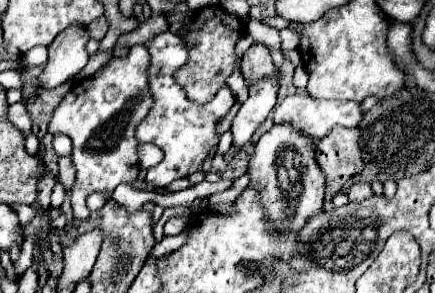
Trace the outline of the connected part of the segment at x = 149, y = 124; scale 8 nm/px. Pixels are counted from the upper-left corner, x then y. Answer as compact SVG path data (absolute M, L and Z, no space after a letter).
M161 32L153 40L145 44L151 56L151 66L147 70L149 76L149 90L153 96L153 108L149 110L147 118L137 126L135 138L139 142L151 142L157 144L163 152L165 158L147 170L147 182L163 188L171 184L177 178L191 176L195 172L209 172L211 160L217 152L219 136L217 136L217 124L227 116L229 108L233 106L235 98L227 88L221 88L221 92L215 94L213 100L207 104L197 104L191 102L185 94L185 90L175 82L175 72L187 64L189 54L187 54L187 44L179 34L173 32Z

